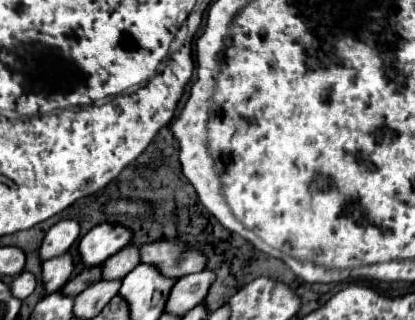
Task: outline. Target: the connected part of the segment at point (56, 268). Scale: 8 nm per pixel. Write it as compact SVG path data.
M64 253L62 257L54 257L50 261L42 263L42 283L44 283L44 295L56 293L64 287L64 283L72 275L72 257L70 253Z

